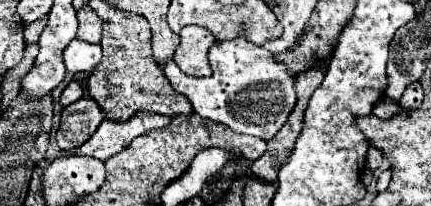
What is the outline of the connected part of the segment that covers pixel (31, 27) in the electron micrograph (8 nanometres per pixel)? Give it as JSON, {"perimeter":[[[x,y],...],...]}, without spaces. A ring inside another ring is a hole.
{"perimeter":[[[42,17],[42,19],[34,21],[34,23],[28,23],[28,25],[24,27],[24,37],[26,37],[26,43],[36,43],[44,27],[46,27],[46,17]]]}

